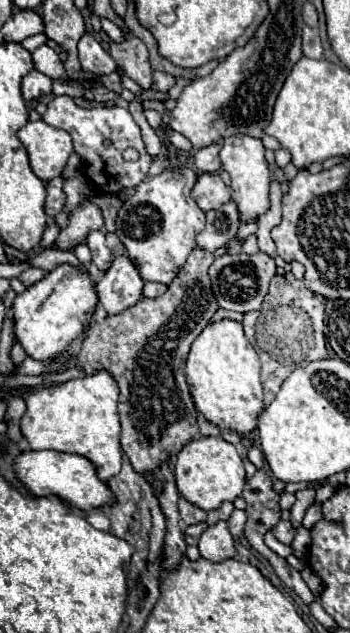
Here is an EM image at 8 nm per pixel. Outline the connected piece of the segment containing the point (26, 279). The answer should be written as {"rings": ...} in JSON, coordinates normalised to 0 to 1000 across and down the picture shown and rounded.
{"rings":[[[80,423],[80,427],[69,427],[51,439],[57,439],[57,445],[80,455],[80,452],[91,452],[91,449],[103,449],[109,442],[120,442],[126,439],[126,427],[114,427],[114,423]]]}

